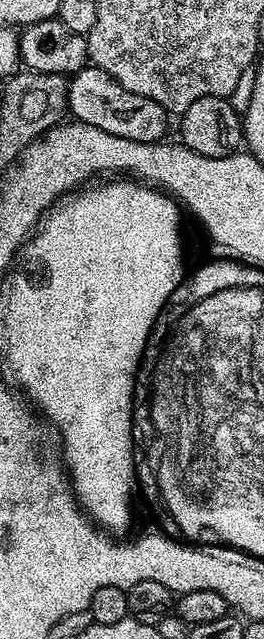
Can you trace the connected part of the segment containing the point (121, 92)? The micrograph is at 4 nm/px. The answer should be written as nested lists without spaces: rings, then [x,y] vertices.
[[[80,68],[73,73],[68,86],[68,115],[78,124],[99,126],[99,130],[107,130],[107,134],[115,134],[119,138],[131,138],[131,142],[159,143],[169,136],[170,113],[159,106],[159,102],[143,98],[143,94],[131,94],[127,86],[111,78],[111,74],[102,68]]]

